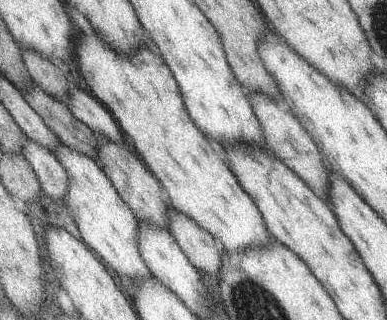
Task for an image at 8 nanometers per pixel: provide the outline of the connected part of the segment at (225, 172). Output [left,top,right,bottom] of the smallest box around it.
[75,33,267,250]

